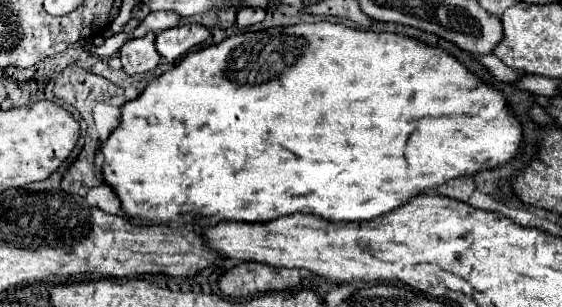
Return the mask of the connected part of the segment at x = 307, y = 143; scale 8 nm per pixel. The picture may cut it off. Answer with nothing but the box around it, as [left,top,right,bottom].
[100,21,524,227]

